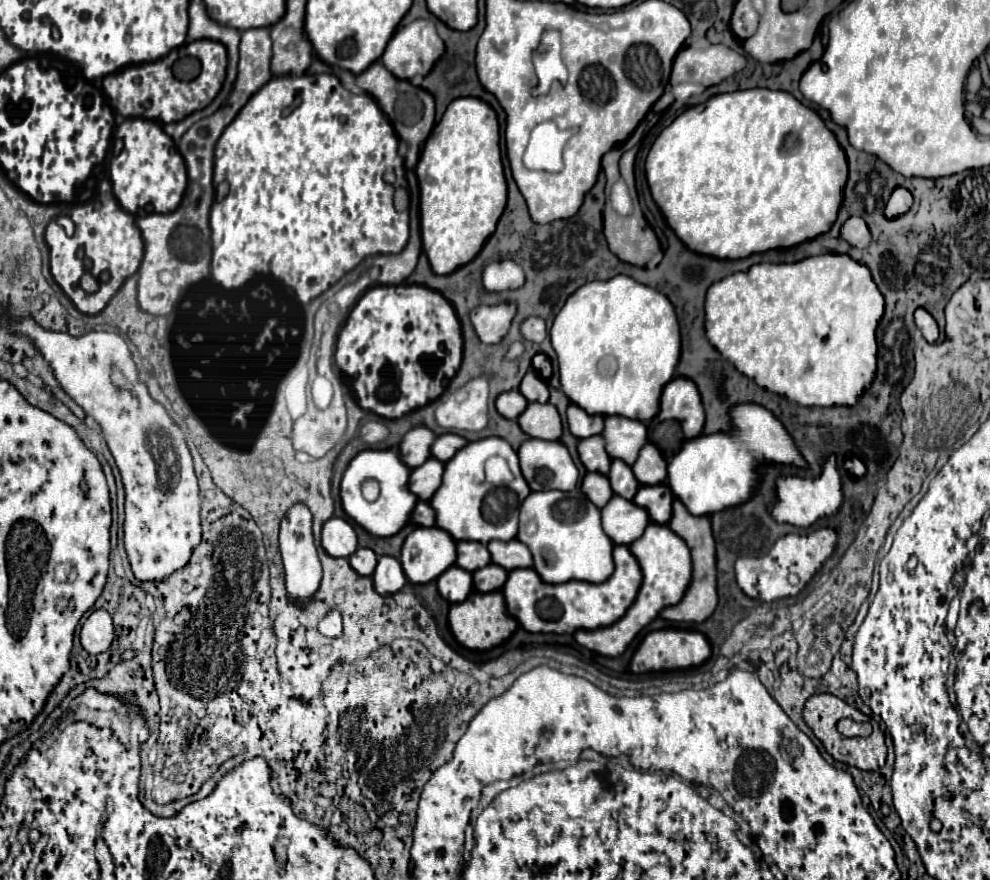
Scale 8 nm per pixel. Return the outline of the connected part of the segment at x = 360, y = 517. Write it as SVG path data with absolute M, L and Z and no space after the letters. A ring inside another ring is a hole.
M366 449L366 451L358 453L350 461L348 469L344 471L342 487L340 487L342 507L370 535L376 535L376 537L396 535L408 523L408 517L410 517L410 513L412 513L412 509L414 509L414 505L418 501L416 495L408 491L408 477L410 477L410 469L400 461L396 449L386 449L386 451ZM368 479L374 479L380 485L380 497L374 503L366 501L362 497L362 485Z

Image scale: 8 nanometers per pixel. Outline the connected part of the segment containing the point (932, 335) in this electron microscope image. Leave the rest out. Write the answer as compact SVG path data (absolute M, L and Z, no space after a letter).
M918 309L918 311L914 313L914 317L916 317L916 325L918 325L918 329L922 331L924 339L926 339L928 343L936 343L936 339L938 339L938 325L936 325L936 321L930 317L930 313L924 311L924 309Z

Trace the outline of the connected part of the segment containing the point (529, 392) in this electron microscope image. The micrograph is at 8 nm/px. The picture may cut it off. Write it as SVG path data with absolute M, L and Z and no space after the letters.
M528 371L520 383L520 393L528 399L528 401L536 401L536 403L546 403L548 401L548 387L542 379L538 379L538 375L534 371Z

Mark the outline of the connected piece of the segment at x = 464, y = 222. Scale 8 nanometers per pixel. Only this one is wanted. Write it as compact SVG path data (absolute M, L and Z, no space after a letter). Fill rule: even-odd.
M460 97L446 107L440 123L424 143L420 161L416 165L420 185L420 235L430 267L436 275L448 275L472 261L496 229L508 195L498 141L498 119L492 107L476 97Z

